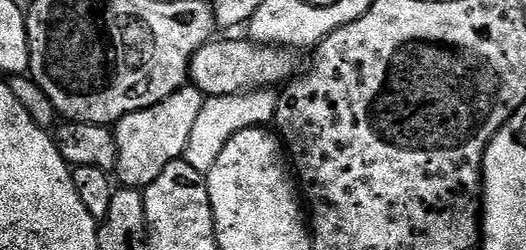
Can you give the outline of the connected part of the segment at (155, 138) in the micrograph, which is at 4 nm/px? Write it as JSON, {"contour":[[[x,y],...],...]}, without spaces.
{"contour":[[[179,88],[170,98],[149,108],[126,114],[114,125],[114,135],[118,146],[115,175],[125,188],[145,189],[166,170],[172,160],[181,159],[190,142],[190,130],[198,122],[206,97],[197,88]]]}

